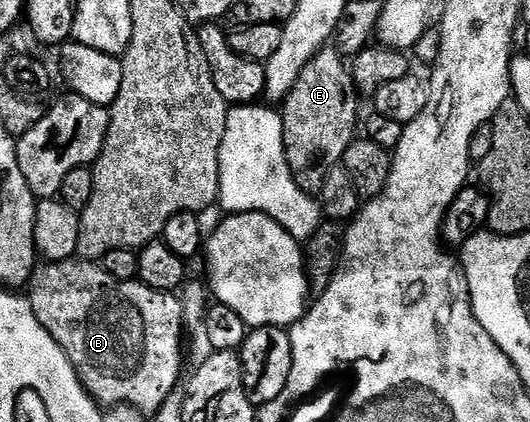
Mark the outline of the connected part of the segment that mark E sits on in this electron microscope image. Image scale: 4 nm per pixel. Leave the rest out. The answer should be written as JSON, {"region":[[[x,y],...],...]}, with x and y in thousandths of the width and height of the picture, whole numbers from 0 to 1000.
{"region":[[[630,114],[606,116],[566,168],[528,265],[536,301],[536,363],[551,415],[566,408],[566,427],[581,427],[581,436],[589,436],[589,427],[615,427],[619,405],[647,382],[657,344],[668,329],[664,301],[672,284],[653,275],[653,227],[666,209],[662,168]]]}

